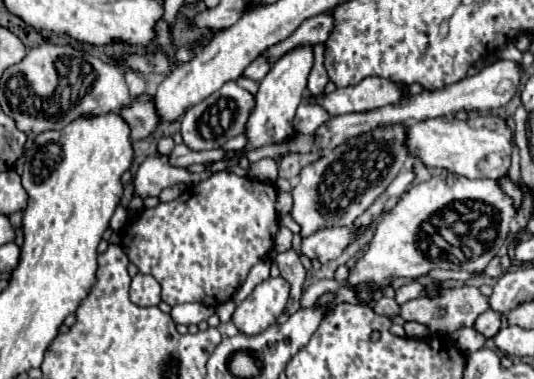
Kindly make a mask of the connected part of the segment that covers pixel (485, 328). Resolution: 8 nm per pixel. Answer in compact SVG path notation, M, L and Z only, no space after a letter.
M494 310L480 314L474 322L474 330L480 332L482 336L486 336L486 338L492 338L500 330L500 314L496 314Z

